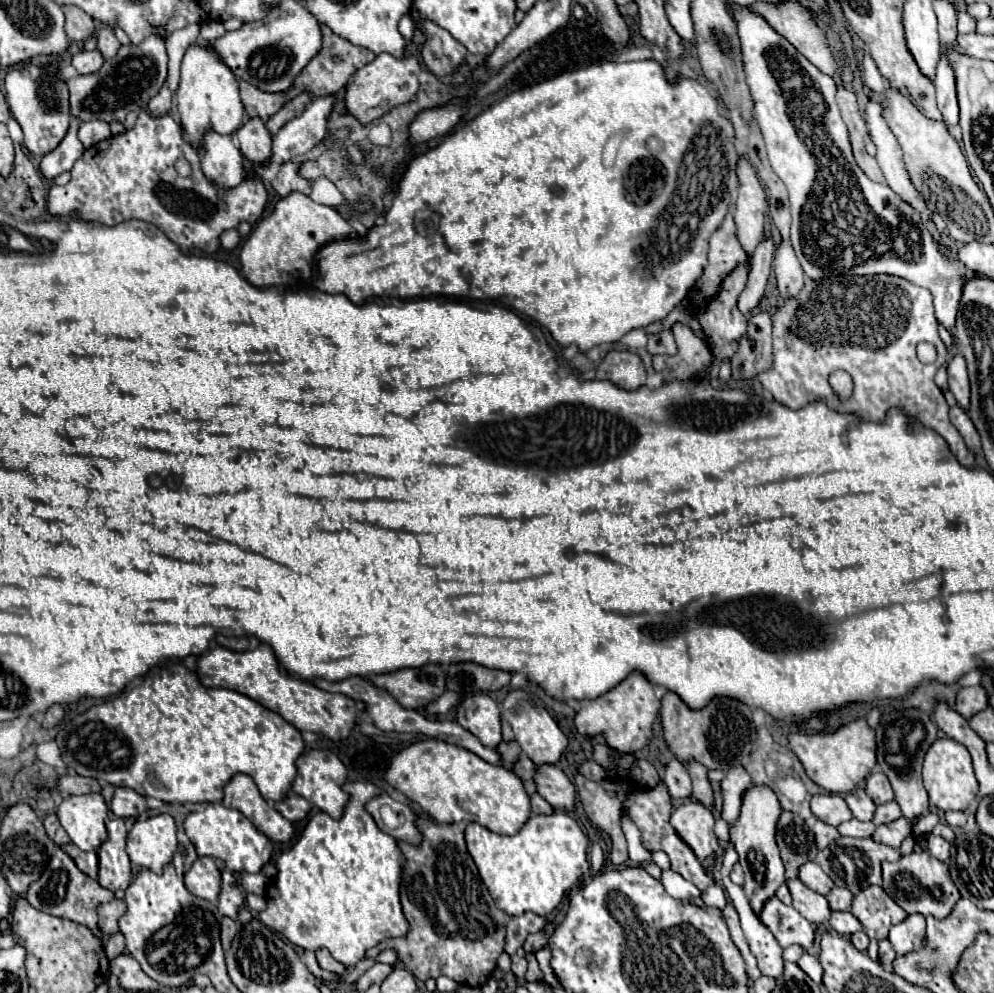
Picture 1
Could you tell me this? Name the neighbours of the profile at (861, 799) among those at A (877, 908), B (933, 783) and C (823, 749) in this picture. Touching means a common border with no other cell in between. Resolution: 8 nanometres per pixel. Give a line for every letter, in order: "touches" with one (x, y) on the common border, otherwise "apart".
A: apart
B: apart
C: touches (854, 788)

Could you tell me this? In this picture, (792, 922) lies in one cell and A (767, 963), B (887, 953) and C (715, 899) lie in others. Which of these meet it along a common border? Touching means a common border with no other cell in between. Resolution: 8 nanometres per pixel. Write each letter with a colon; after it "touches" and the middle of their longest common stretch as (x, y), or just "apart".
A: touches (769, 930)
B: apart
C: apart

